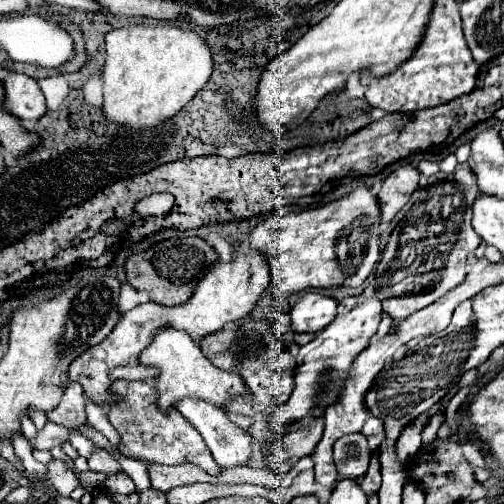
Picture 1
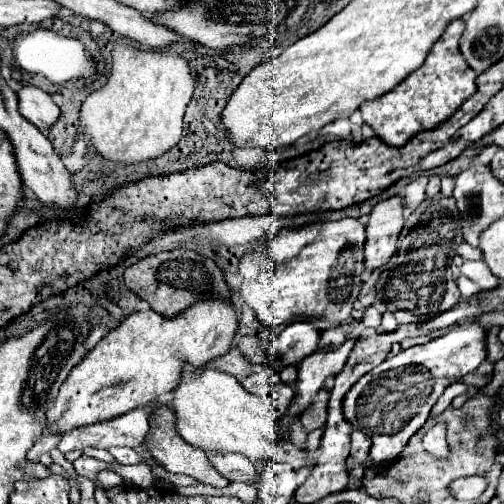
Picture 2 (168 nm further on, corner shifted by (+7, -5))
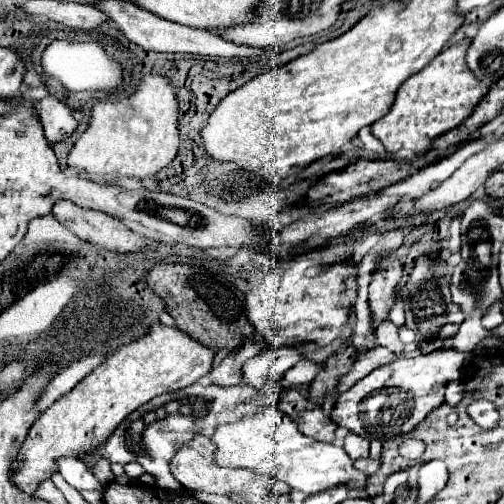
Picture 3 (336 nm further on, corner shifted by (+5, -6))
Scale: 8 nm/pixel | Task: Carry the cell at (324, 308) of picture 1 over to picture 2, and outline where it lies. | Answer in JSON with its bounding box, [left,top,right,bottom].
[268,320,320,366]

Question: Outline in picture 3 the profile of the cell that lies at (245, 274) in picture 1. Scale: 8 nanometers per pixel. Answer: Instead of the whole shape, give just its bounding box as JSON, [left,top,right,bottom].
[12,323,214,495]

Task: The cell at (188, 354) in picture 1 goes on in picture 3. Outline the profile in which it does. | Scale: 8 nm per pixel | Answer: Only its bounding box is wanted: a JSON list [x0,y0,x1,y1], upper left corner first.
[212,407,368,501]

